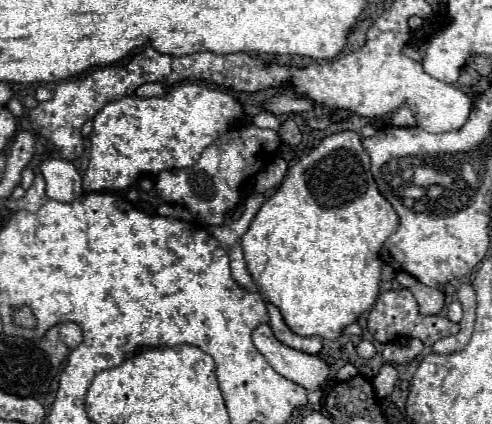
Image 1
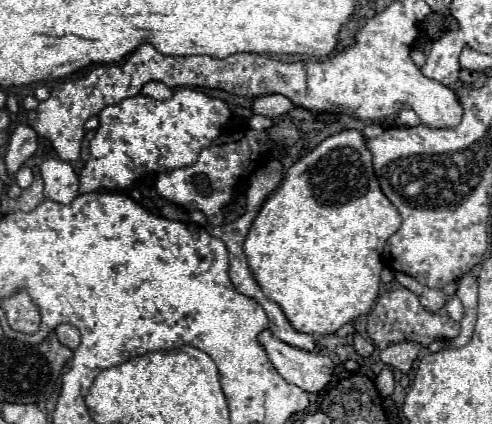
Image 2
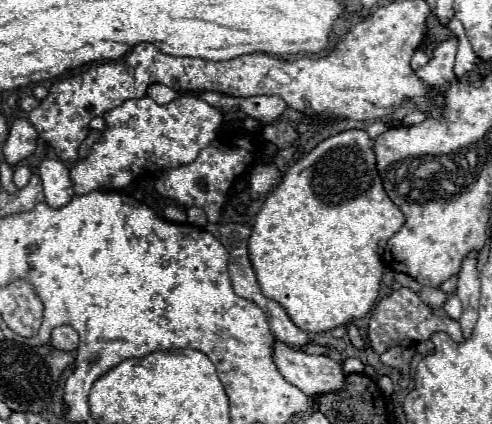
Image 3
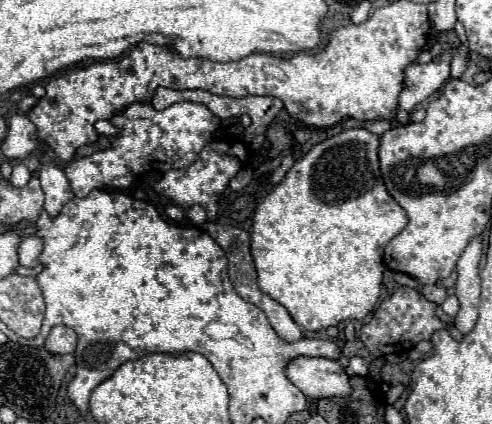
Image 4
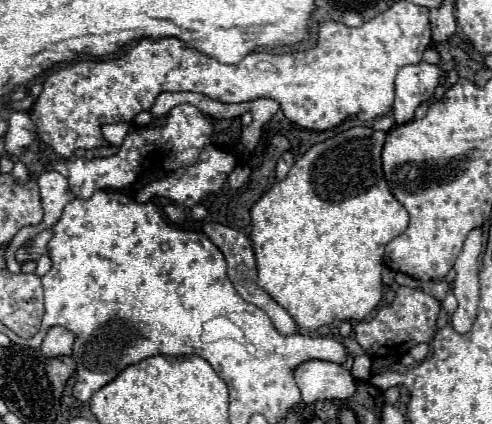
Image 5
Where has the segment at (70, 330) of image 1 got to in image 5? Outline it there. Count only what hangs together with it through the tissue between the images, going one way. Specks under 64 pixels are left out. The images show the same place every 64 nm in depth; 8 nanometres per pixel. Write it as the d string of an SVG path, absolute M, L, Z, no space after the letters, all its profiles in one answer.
M52 326L40 346L40 350L46 356L64 356L72 354L72 344L74 344L74 334L62 326Z

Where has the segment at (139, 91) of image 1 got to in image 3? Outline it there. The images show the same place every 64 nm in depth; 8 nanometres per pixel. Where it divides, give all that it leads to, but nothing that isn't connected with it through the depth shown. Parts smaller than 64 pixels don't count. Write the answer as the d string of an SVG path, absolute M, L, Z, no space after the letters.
M152 84L152 86L148 86L148 92L146 92L146 94L148 94L154 102L158 102L158 104L168 104L168 102L172 102L174 98L180 96L176 90L172 90L172 88L164 86L164 84Z

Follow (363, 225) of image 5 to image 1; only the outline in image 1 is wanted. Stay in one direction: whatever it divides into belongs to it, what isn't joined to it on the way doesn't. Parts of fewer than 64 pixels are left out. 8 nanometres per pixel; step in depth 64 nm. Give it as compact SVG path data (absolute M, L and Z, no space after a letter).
M338 132L332 134L328 138L324 138L308 156L304 156L302 160L298 160L286 174L284 182L280 184L280 188L276 190L274 196L270 196L262 208L258 210L258 214L254 216L248 232L242 236L242 250L244 250L244 258L248 268L248 272L252 274L256 286L260 288L260 292L264 294L264 298L274 304L284 322L288 324L288 328L298 334L298 336L318 336L318 338L326 338L326 340L336 340L342 330L352 324L354 320L358 320L358 316L362 316L364 312L370 310L370 306L376 302L378 294L380 294L380 248L384 244L384 240L398 228L398 216L394 212L394 208L388 204L388 200L384 200L384 196L380 196L374 178L370 174L370 156L366 154L366 150L362 148L360 136L356 132Z

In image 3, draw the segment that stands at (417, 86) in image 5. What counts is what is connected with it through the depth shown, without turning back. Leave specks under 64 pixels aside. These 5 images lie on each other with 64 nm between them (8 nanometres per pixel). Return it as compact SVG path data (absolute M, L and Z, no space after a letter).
M456 37L444 41L434 50L430 62L426 66L418 68L416 74L424 82L428 82L430 86L436 86L436 88L442 88L446 84L452 84L456 80L456 74L453 68L457 49L458 39Z

